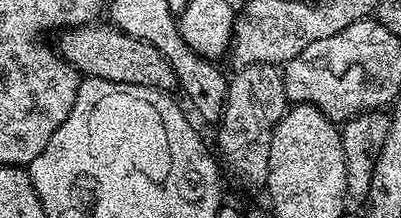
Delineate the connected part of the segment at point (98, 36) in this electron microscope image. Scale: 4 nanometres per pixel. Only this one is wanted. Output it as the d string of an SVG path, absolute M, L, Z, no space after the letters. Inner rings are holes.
M100 25L70 27L61 34L64 36L60 39L58 54L72 68L80 72L81 76L126 85L152 87L155 91L165 93L177 90L176 74L170 61L166 61L166 57L162 57L162 53L158 53L158 49L154 49L154 45L150 45L138 37L130 37L125 31L119 31L111 25L96 26Z

